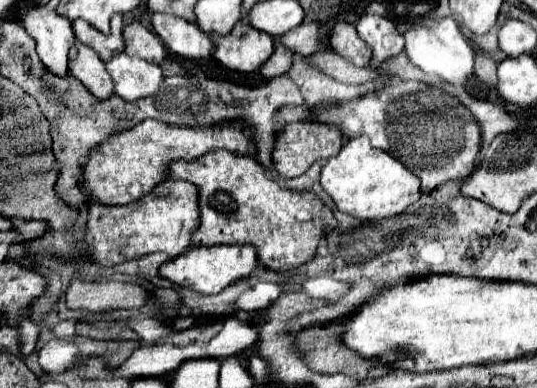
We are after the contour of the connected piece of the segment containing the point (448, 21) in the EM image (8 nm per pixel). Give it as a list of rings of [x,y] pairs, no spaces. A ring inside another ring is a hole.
[[[443,17],[439,21],[433,21],[431,25],[409,29],[405,33],[405,53],[413,65],[423,69],[425,73],[439,75],[449,83],[465,85],[473,77],[475,51],[471,43],[465,39],[465,35],[461,33],[461,25],[457,23],[455,17]]]

